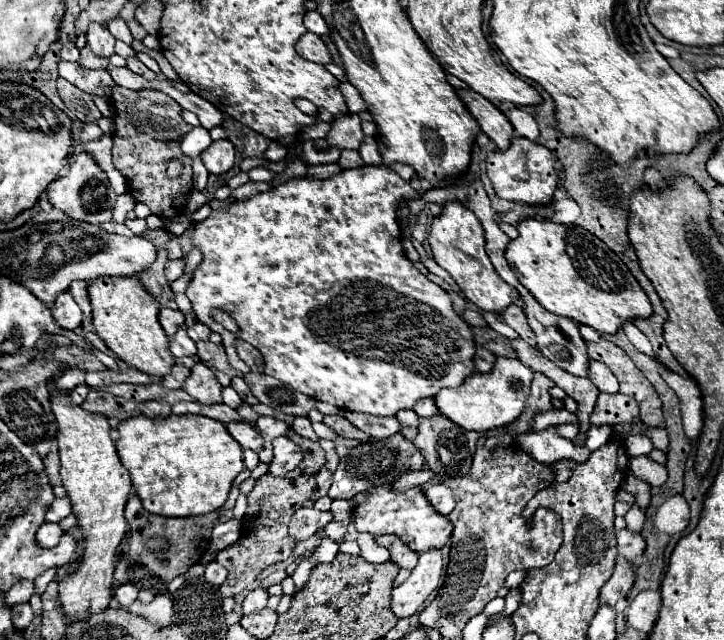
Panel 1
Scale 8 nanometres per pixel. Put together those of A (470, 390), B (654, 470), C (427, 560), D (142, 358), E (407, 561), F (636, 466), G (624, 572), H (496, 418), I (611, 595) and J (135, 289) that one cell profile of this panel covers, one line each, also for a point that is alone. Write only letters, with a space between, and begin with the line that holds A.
A H
B F
C
D J
E
G I

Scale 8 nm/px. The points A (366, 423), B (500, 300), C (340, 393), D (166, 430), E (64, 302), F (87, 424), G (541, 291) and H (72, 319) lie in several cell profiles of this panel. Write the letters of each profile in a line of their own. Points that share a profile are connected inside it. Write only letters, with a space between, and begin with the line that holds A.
A
B
C
D
E H
F
G

